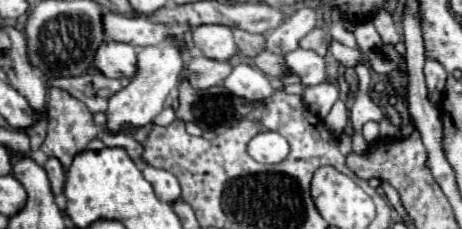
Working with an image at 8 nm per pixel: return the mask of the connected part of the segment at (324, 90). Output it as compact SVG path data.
M331 81L305 89L305 105L313 113L317 113L317 117L321 117L321 119L331 111L331 107L337 99L339 99L339 87Z

